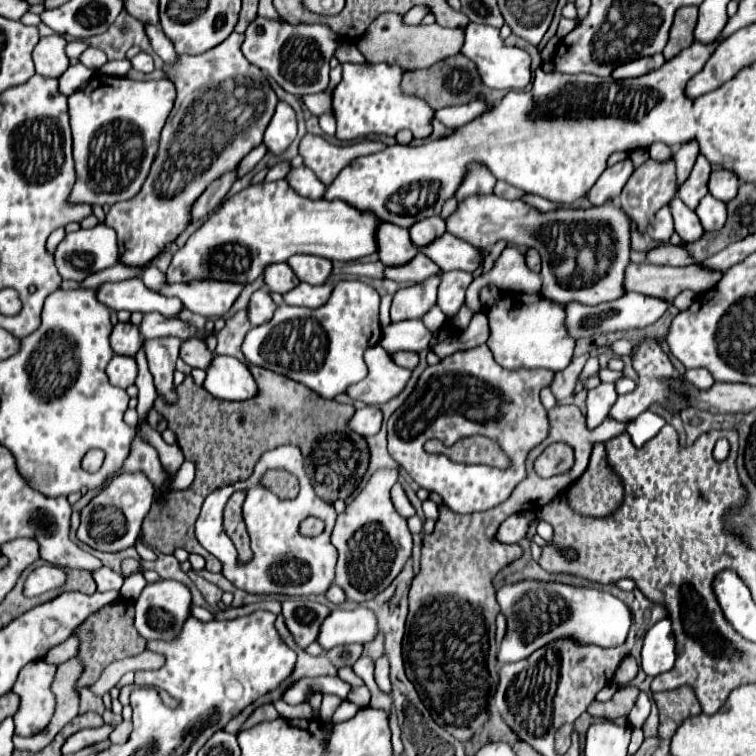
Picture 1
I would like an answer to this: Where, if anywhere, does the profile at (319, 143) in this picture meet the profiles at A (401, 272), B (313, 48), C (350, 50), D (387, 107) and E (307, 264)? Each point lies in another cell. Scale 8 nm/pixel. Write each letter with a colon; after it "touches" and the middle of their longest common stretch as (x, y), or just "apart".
A: apart
B: apart
C: apart
D: touches (355, 140)
E: apart

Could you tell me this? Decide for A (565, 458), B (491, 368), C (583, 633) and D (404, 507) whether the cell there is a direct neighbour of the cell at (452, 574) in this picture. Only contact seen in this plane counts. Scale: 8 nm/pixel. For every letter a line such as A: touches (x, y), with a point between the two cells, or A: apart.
A: touches (559, 473)
B: touches (516, 484)
C: touches (497, 601)
D: apart

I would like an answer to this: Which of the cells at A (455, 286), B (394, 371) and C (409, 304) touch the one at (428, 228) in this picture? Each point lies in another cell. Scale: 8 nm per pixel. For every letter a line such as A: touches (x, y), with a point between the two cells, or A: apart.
A: apart
B: apart
C: apart

